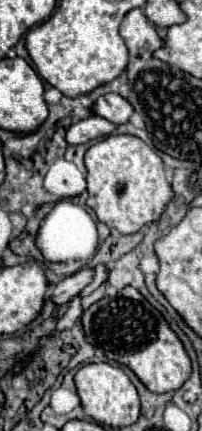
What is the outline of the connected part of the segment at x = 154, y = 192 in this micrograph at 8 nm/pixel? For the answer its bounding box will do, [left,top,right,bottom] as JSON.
[86,134,172,234]

